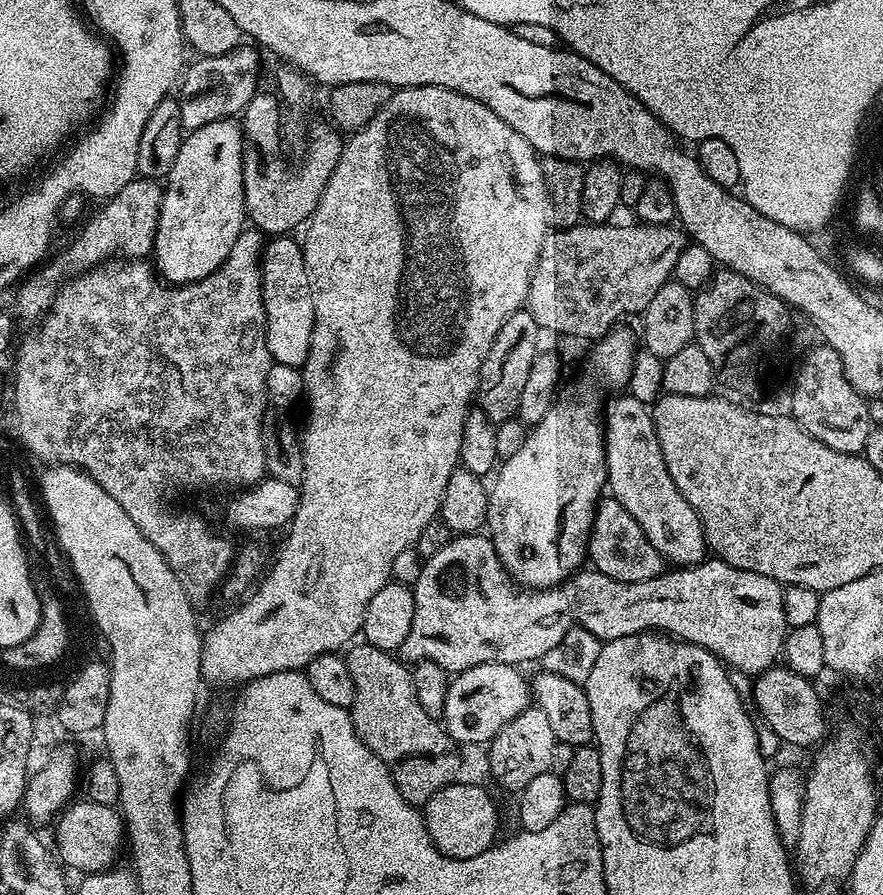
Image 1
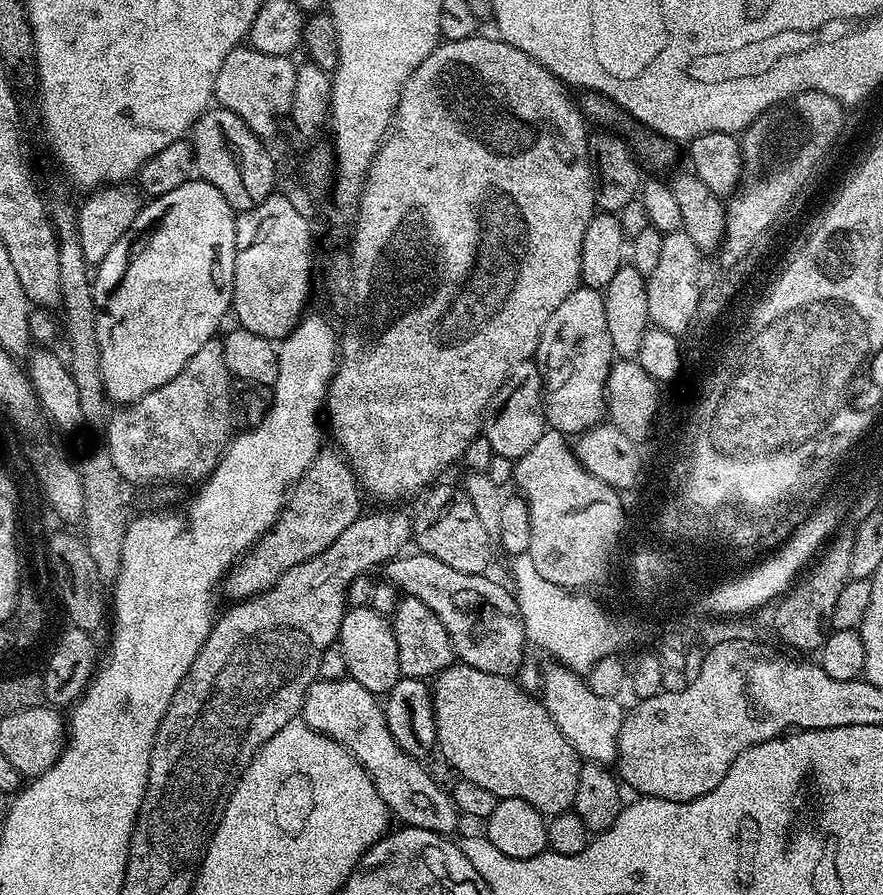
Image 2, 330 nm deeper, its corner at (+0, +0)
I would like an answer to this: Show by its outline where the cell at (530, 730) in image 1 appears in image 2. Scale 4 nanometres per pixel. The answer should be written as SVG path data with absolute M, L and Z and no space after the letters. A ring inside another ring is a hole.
M453 662L449 668L439 672L434 678L430 691L432 693L432 705L436 711L436 748L438 752L444 755L445 762L457 772L455 775L459 779L474 782L478 786L482 786L482 790L490 790L490 794L494 794L501 800L518 798L522 802L530 802L530 806L534 806L534 810L538 810L546 818L567 812L575 805L582 757L576 753L574 746L570 746L570 742L566 742L562 730L558 730L558 726L550 718L550 714L544 708L543 703L531 691L525 690L515 679L498 674L486 674L482 670L472 668L463 662Z

